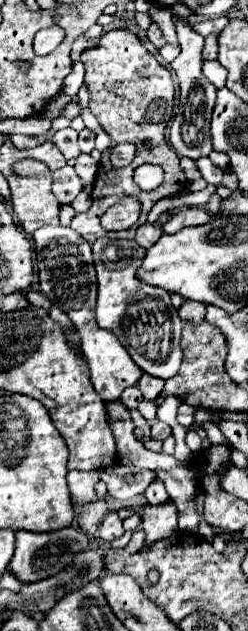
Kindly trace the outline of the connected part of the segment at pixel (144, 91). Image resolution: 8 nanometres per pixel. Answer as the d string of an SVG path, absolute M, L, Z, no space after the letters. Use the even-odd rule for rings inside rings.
M109 30L107 34L103 34L99 38L99 44L93 48L87 48L81 52L81 62L85 64L85 82L89 86L89 94L91 94L91 102L89 102L89 110L95 114L95 118L99 120L99 124L103 126L103 130L111 136L113 146L121 144L121 142L131 142L137 146L137 154L135 160L129 164L129 182L127 182L127 190L123 190L125 182L99 182L99 186L103 186L103 192L93 192L93 203L86 212L79 213L73 218L71 228L75 232L79 232L83 238L87 238L87 242L93 242L97 238L111 238L133 240L136 229L143 224L147 212L151 210L151 206L167 196L179 194L187 188L187 178L185 172L179 166L179 158L177 154L171 150L167 138L165 138L165 130L167 124L173 116L173 96L175 96L175 86L173 86L173 78L171 72L161 66L155 56L143 48L143 44L139 42L139 38L135 34L131 34L129 30ZM143 140L151 142L151 150L147 152L145 148L141 148ZM141 164L159 164L165 170L165 180L163 184L153 190L153 192L143 192L135 186L133 182L133 170ZM123 196L135 196L141 202L141 215L139 220L128 230L118 231L103 230L101 228L101 216L113 204L119 201Z

